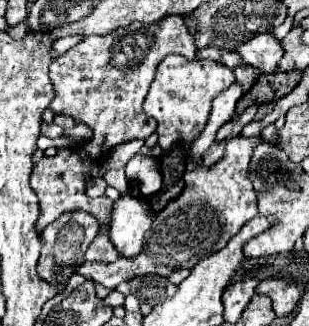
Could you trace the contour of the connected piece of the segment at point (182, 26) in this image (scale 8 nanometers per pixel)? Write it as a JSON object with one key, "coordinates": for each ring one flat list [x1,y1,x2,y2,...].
{"coordinates":[[186,16,166,18,166,22,156,22,150,26,134,22,102,38,84,38,50,64,50,80,56,94,50,102,50,110,54,114,72,116,76,122,90,126,94,136,90,142,78,148,58,150,56,156,44,156,34,164,30,186,36,192,42,210,36,224,38,230,44,230,60,214,70,210,86,210,98,218,100,226,110,224,112,200,106,196,94,200,84,194,86,170,102,164,110,148,134,138,146,140,156,130,156,122,144,114,142,102,154,80,156,66,168,54,182,54,188,60,196,58,194,34,186,26]]}

